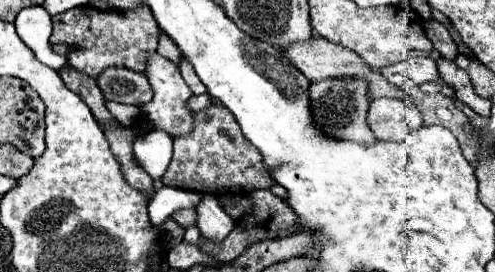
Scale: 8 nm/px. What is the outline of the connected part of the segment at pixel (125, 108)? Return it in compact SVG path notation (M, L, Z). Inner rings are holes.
M107 103L109 113L125 127L131 127L139 115L139 107L135 105L121 105L121 103Z

